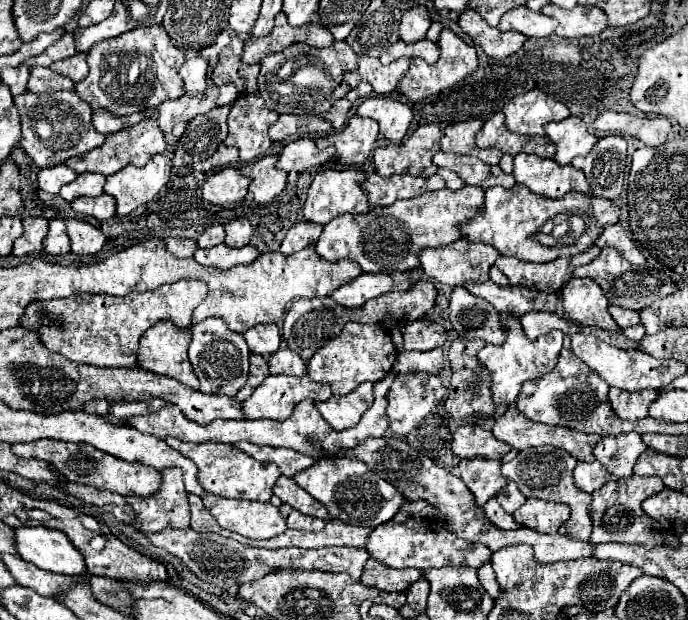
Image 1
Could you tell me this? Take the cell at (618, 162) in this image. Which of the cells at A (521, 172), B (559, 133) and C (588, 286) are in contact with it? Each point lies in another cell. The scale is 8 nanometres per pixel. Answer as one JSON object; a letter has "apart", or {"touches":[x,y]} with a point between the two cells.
{"A":{"touches":[585,177]},"B":{"touches":[587,152]},"C":"apart"}

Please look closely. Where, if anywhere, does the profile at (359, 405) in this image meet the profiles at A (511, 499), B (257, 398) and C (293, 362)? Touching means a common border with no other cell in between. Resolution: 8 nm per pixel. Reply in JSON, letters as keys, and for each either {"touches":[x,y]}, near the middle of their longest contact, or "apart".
{"A":"apart","B":{"touches":[323,401]},"C":"apart"}

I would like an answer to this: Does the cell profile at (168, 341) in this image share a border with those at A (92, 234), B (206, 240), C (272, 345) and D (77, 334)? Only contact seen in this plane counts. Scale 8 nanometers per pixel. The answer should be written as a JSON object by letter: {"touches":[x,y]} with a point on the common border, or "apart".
{"A":"apart","B":"apart","C":"apart","D":{"touches":[150,327]}}

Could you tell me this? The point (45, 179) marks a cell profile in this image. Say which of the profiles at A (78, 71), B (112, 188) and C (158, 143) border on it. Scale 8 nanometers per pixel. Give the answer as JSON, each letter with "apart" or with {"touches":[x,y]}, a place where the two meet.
{"A":"apart","B":"apart","C":{"touches":[71,168]}}

